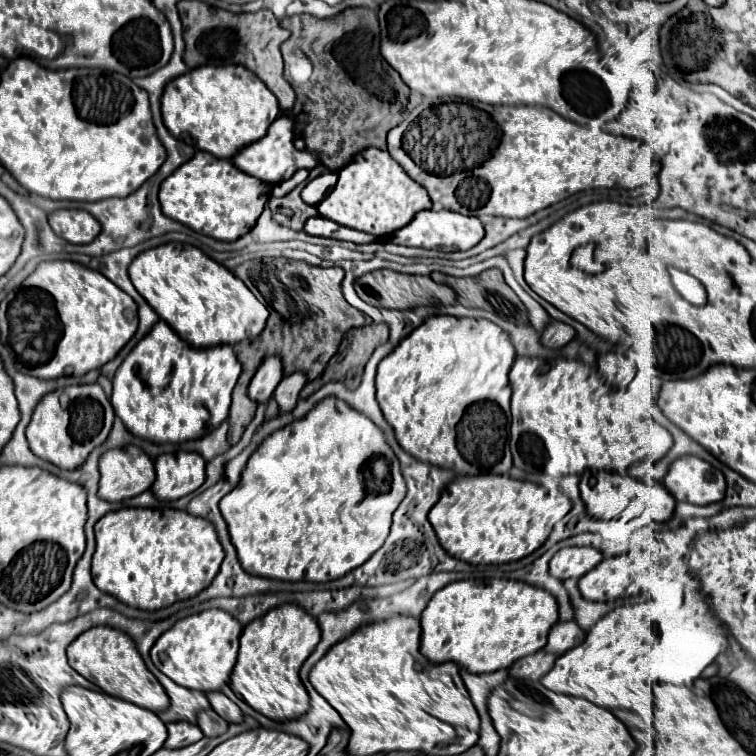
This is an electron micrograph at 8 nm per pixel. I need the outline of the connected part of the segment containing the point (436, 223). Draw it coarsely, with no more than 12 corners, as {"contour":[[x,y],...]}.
{"contour":[[421,210],[391,240],[443,252],[485,236],[477,216]]}

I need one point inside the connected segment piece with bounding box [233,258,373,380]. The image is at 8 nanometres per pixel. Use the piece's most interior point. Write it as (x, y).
(306, 334)

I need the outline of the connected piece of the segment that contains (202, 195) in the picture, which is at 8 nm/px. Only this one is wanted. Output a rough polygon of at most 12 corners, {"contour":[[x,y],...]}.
{"contour":[[199,150],[159,188],[165,216],[225,242],[271,188]]}

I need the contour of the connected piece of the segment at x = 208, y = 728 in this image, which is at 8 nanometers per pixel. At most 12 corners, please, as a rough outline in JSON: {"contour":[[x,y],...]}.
{"contour":[[213,708],[197,714],[197,726],[205,736],[219,736],[227,722]]}

